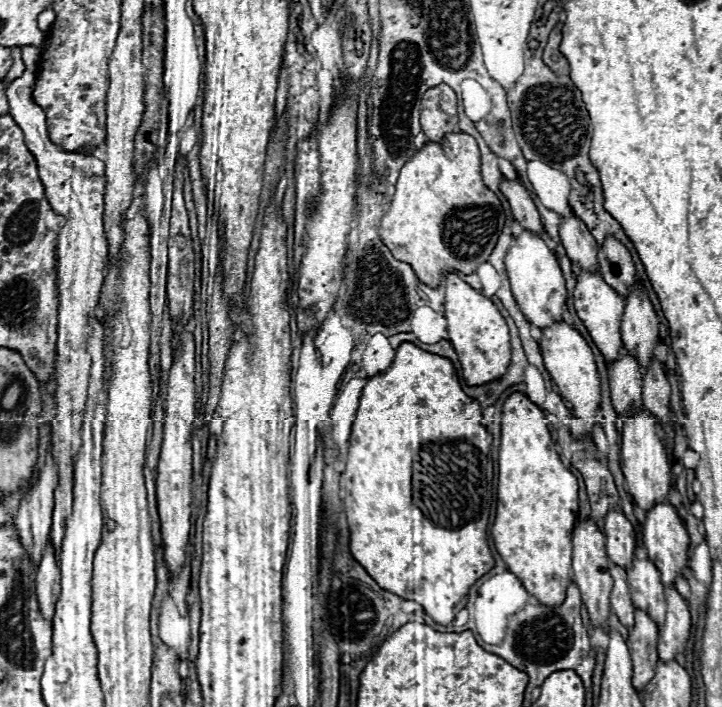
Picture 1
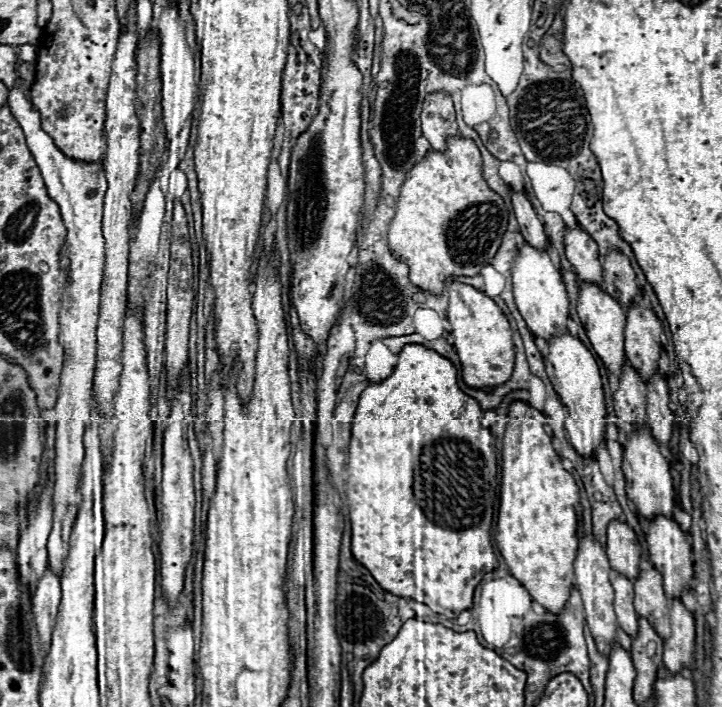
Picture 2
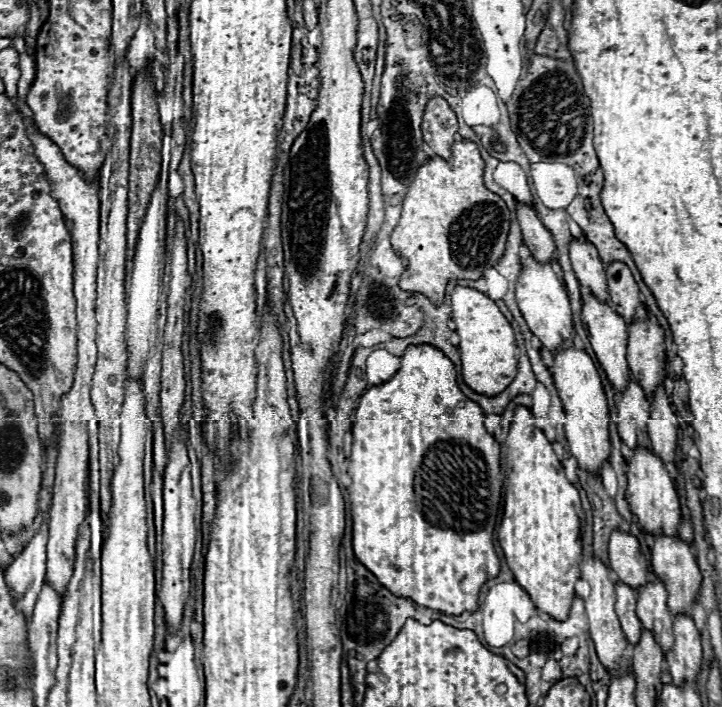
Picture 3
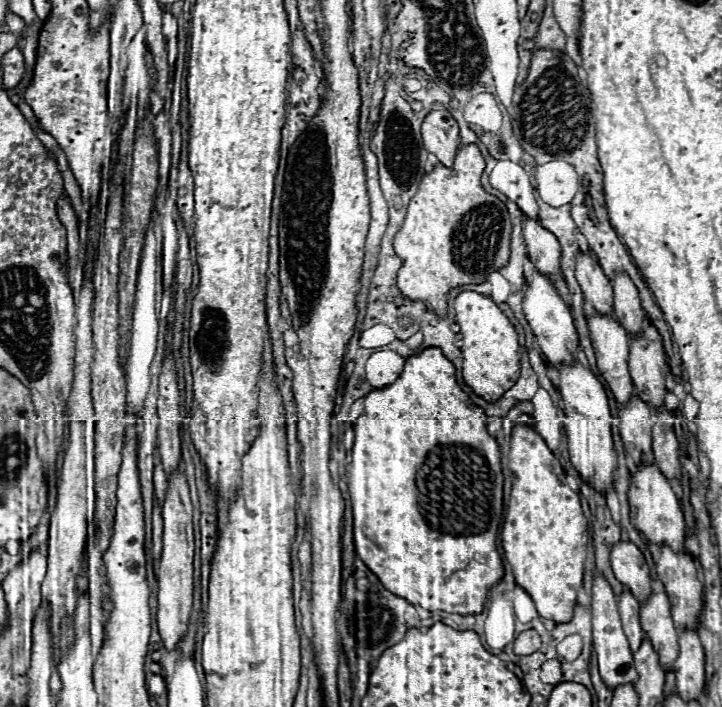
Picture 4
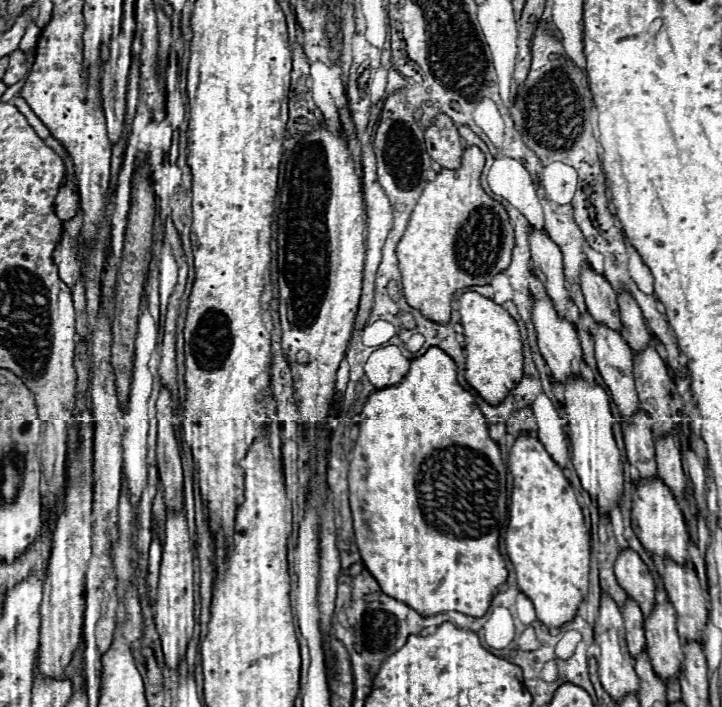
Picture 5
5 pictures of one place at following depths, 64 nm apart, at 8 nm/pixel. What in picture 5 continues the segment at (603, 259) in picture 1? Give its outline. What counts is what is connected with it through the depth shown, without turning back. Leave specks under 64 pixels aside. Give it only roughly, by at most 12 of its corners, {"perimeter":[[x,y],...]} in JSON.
{"perimeter":[[618,292],[622,336],[634,352],[650,344],[642,310]]}

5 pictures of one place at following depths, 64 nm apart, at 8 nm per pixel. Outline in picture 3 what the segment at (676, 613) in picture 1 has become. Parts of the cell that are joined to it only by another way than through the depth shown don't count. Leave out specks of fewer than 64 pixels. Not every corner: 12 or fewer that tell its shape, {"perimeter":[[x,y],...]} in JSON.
{"perimeter":[[686,614],[674,616],[666,654],[674,684],[696,682],[700,634]]}

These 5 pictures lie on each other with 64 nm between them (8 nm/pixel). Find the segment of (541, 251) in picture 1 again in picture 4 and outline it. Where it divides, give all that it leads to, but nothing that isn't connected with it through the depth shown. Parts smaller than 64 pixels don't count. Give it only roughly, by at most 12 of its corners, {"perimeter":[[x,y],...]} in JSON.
{"perimeter":[[534,270],[524,316],[552,366],[578,356],[570,308]]}

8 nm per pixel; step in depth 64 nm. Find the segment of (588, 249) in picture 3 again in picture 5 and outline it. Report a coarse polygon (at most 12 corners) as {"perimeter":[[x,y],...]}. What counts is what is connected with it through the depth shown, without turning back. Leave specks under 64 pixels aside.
{"perimeter":[[592,266],[580,272],[588,312],[608,328],[622,324],[616,292]]}

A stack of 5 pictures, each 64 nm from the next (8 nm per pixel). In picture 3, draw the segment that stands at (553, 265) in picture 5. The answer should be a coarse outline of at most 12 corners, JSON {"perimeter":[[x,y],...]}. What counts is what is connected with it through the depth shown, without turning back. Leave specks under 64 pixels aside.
{"perimeter":[[516,202],[524,244],[538,262],[552,262],[554,238],[536,210]]}

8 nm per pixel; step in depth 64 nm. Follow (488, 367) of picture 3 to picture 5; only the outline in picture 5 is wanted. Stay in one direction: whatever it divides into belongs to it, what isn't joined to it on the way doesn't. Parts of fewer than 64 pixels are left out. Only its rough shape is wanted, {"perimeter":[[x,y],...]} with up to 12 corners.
{"perimeter":[[490,298],[458,300],[466,382],[498,406],[522,378],[514,318]]}

